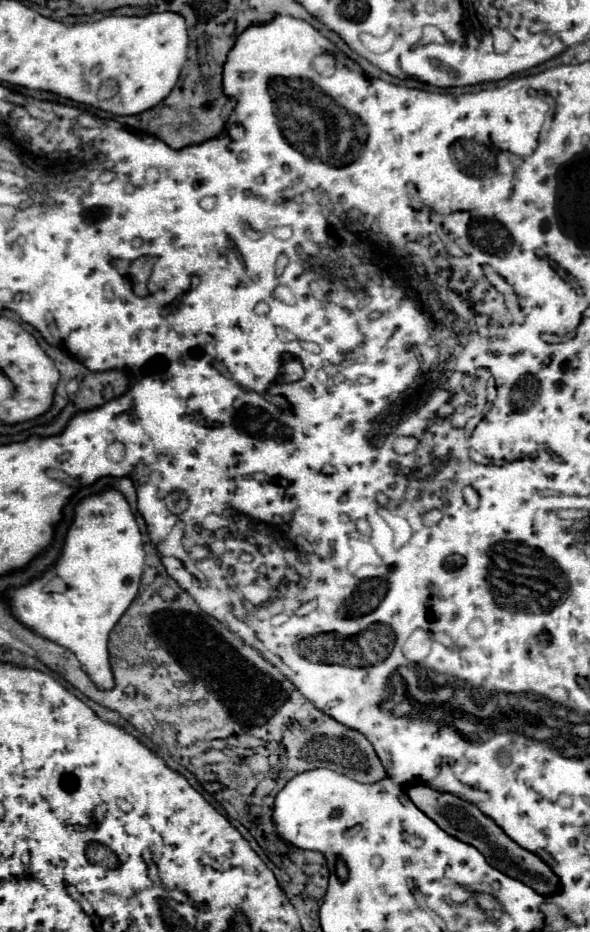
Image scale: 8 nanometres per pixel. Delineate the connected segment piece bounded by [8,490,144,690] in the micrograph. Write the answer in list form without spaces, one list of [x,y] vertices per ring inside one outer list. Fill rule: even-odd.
[[[104,490],[78,502],[56,566],[28,586],[10,590],[8,600],[24,626],[74,652],[92,684],[98,690],[112,690],[108,636],[136,598],[142,568],[142,536],[134,514],[118,490]]]

